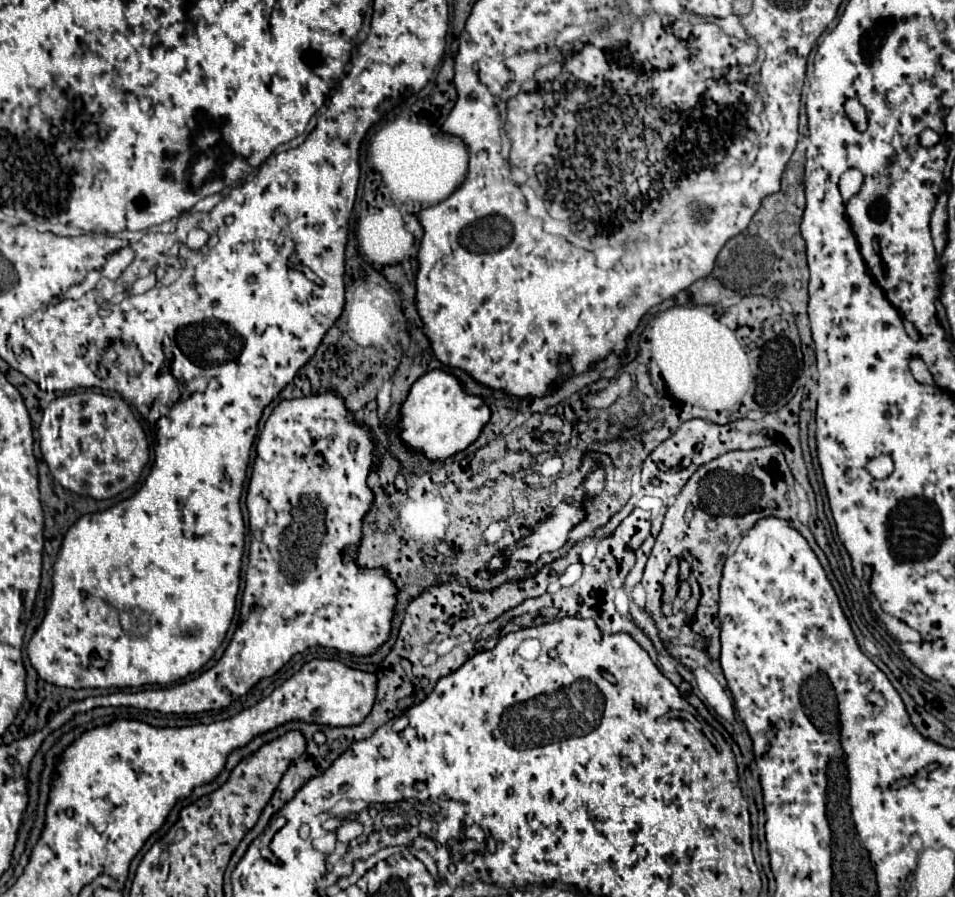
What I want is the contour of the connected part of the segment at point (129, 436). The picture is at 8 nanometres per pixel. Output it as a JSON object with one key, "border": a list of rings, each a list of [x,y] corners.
{"border":[[[81,392],[55,398],[43,414],[41,452],[53,478],[67,490],[95,500],[107,500],[133,486],[149,462],[143,428],[119,396]]]}

